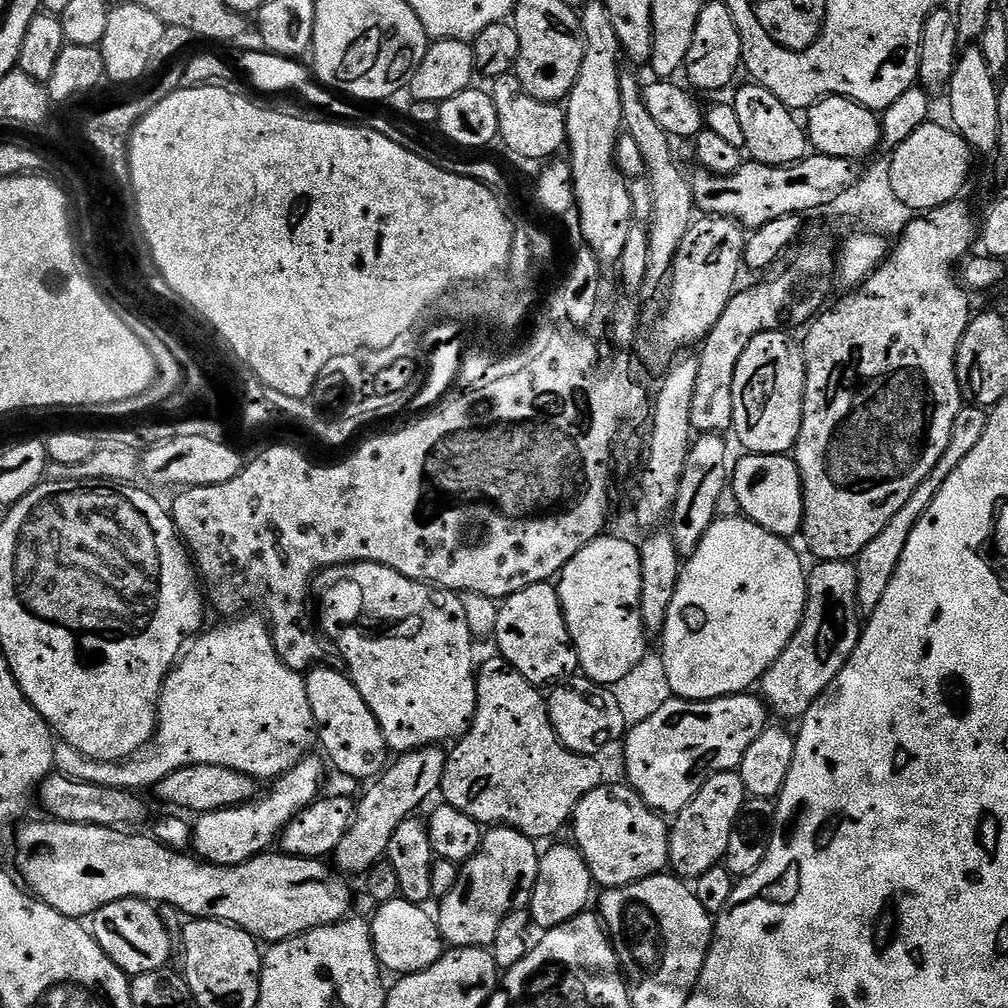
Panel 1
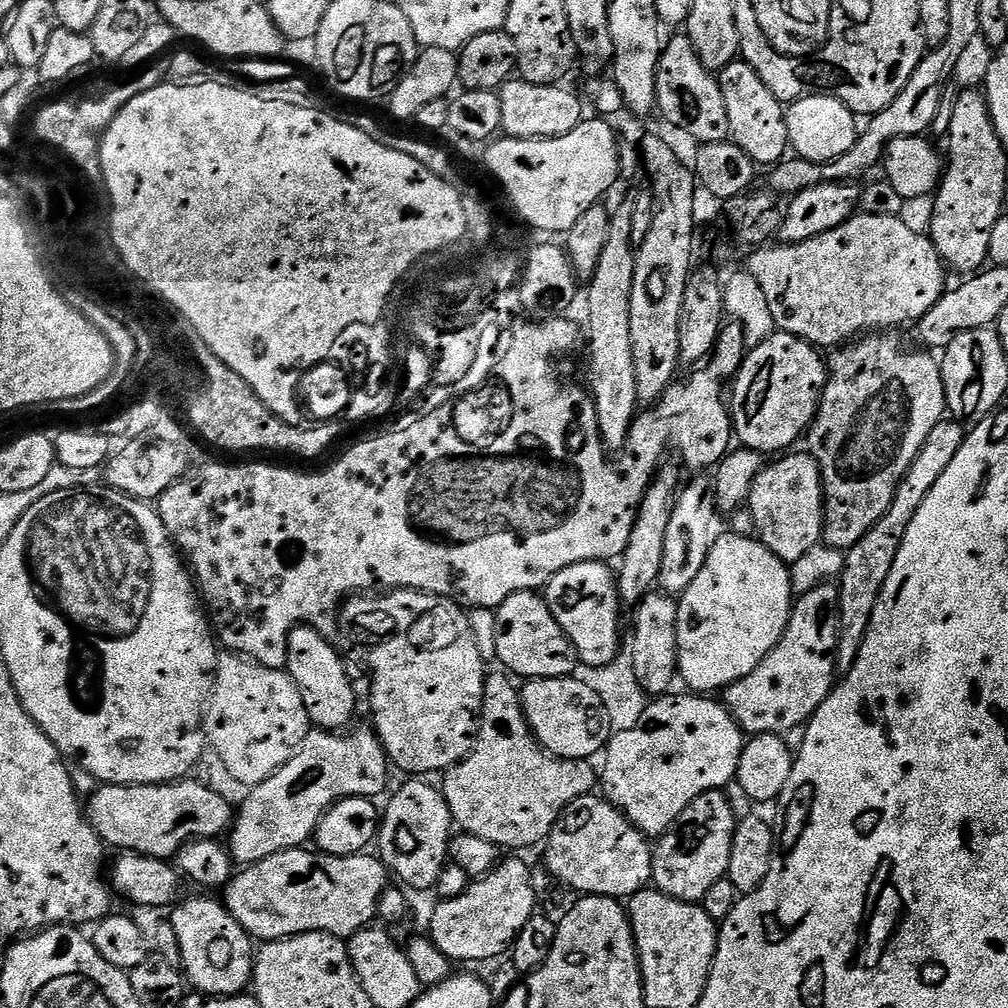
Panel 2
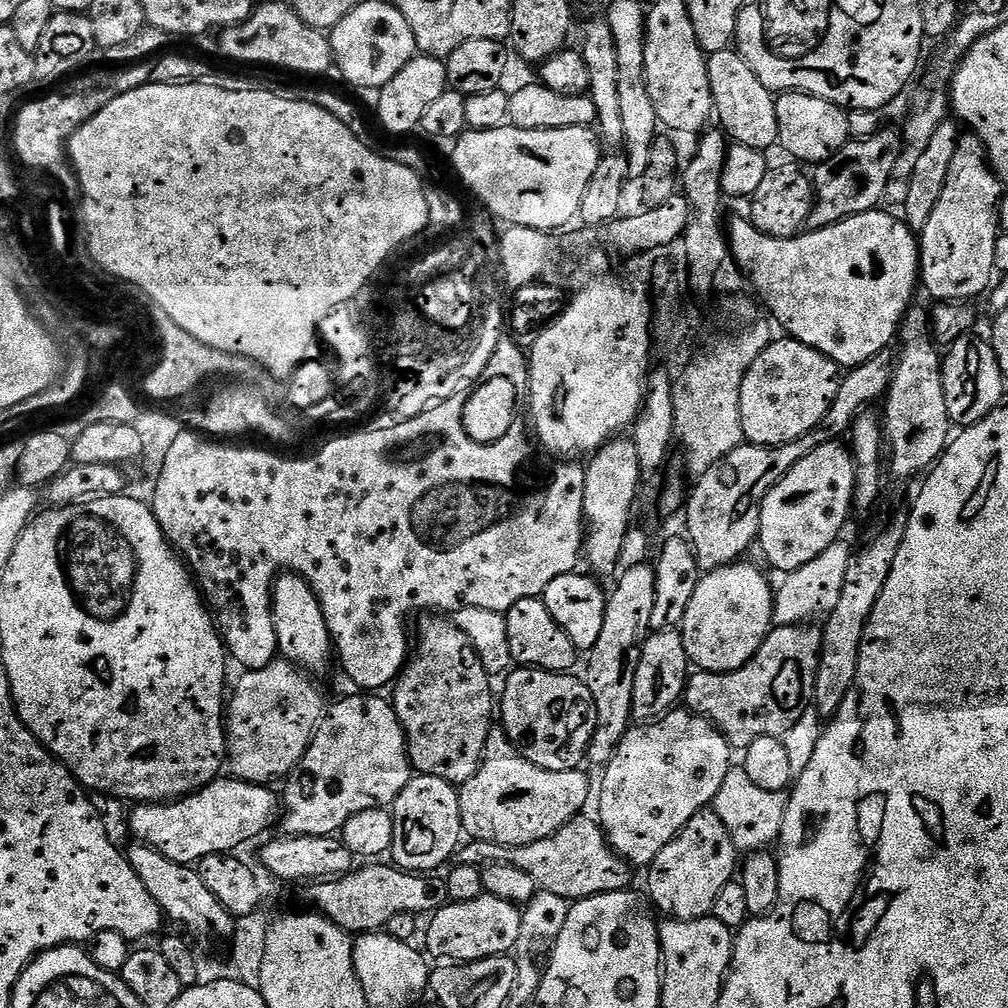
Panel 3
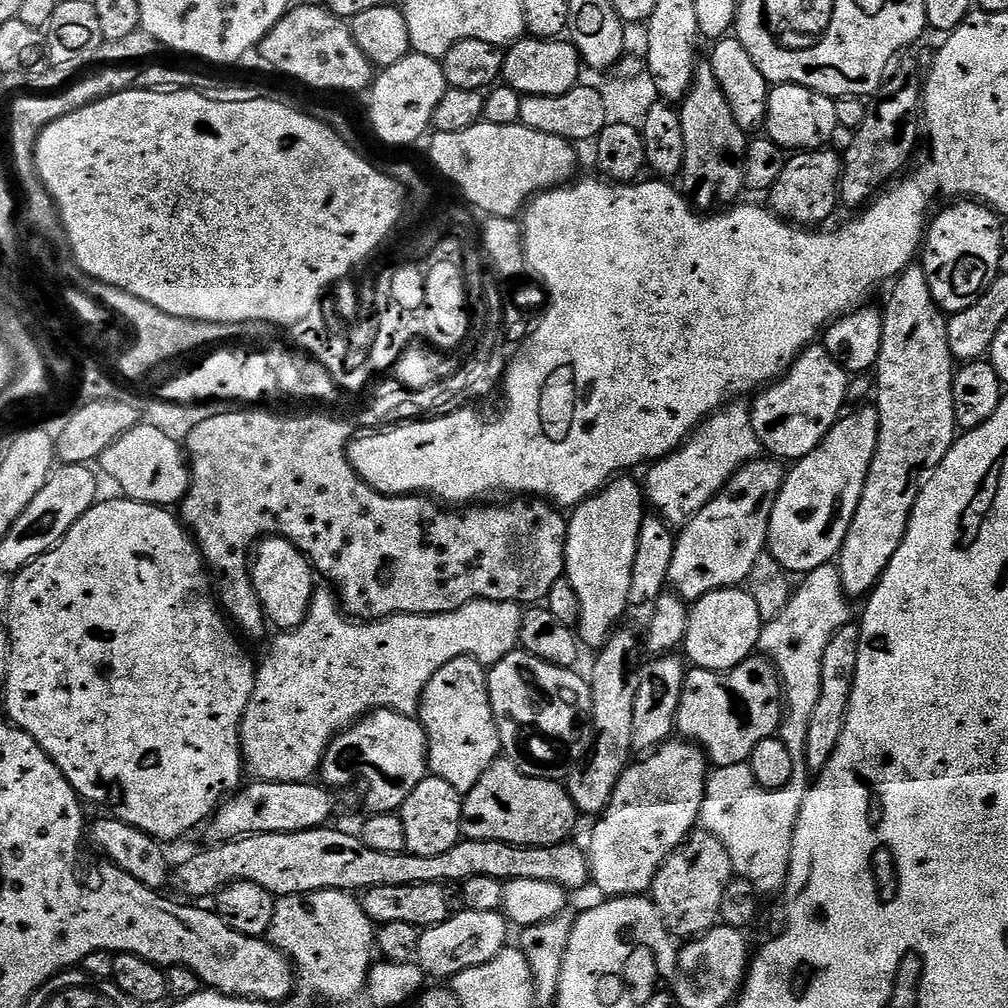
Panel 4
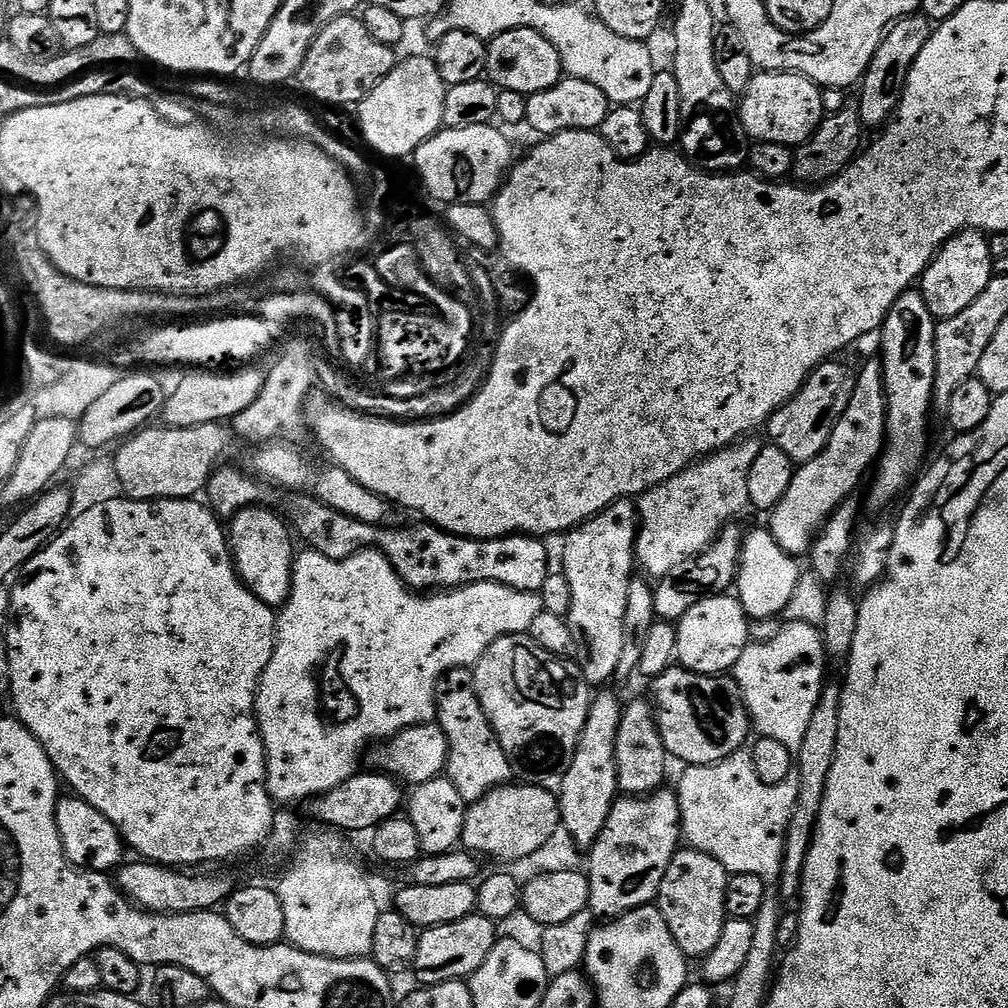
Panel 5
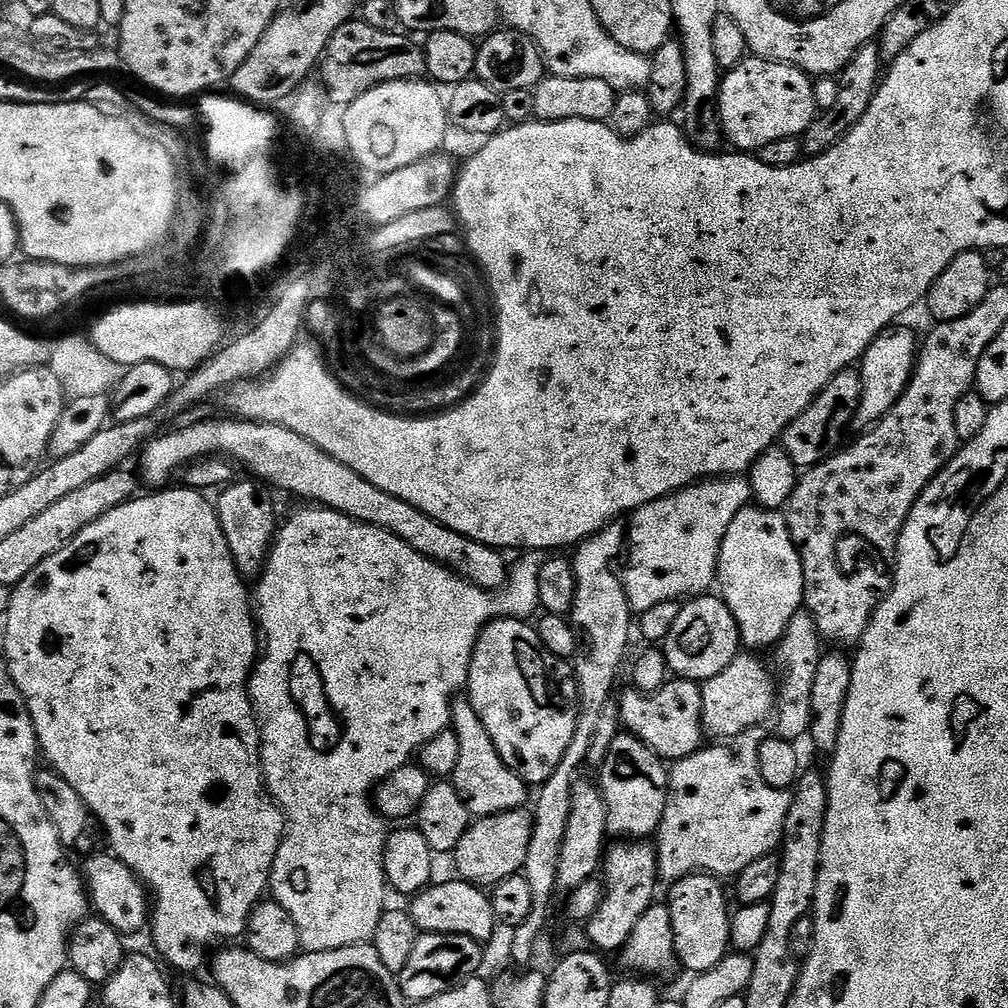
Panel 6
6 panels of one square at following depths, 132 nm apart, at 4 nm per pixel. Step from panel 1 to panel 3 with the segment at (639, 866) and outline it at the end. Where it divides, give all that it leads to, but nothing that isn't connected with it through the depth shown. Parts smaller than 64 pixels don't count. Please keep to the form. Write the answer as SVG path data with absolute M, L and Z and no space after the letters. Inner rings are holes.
M581 814L577 816L576 819L571 820L566 826L559 828L554 834L550 834L550 838L542 838L538 842L530 842L521 848L504 848L500 844L472 840L471 842L465 843L463 847L459 849L459 863L475 864L477 866L490 863L513 864L522 870L526 870L526 874L530 874L530 878L534 878L537 889L549 891L550 894L556 894L559 898L569 902L585 900L591 896L606 894L607 892L625 891L625 889L631 885L628 883L632 880L633 869L630 867L628 861L623 860L622 857L612 849L599 823L597 823L595 819L587 820L586 817L587 815Z

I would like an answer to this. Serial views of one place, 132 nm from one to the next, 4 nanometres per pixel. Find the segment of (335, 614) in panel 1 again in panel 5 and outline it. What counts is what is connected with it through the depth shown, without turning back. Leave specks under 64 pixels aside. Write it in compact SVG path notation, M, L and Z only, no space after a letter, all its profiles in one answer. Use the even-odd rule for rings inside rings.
M457 670L449 672L446 677L448 689L441 691L438 696L438 726L446 734L448 739L448 762L446 765L447 779L452 781L452 785L462 794L465 805L476 804L487 796L493 788L498 788L509 783L508 779L513 779L514 773L506 754L500 745L500 739L494 734L482 706L478 702L475 691L469 685L472 684L472 672L468 670Z

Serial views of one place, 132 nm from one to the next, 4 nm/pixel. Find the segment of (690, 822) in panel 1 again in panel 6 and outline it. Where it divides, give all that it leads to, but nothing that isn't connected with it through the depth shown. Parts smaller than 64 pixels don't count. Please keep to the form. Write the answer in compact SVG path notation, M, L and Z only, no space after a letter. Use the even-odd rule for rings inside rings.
M701 870L683 876L669 887L672 889L666 897L676 959L681 969L689 968L689 973L692 974L718 966L718 962L722 962L722 958L728 955L732 944L732 916L728 912L724 888L715 875L707 876L706 872Z

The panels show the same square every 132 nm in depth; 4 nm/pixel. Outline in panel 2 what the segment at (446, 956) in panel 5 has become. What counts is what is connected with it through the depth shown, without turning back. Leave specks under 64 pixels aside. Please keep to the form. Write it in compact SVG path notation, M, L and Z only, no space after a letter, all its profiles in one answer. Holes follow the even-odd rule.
M501 859L485 876L473 879L458 898L440 900L432 912L430 939L449 960L492 960L512 948L519 932L537 911L532 868L524 860Z

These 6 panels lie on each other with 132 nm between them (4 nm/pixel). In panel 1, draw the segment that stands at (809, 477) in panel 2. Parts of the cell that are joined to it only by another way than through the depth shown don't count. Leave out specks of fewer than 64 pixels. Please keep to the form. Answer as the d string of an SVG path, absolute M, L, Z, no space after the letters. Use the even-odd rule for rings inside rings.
M744 454L741 457L737 464L735 461L730 472L730 486L734 494L738 494L738 506L741 513L770 534L785 538L799 537L804 527L804 495L795 459L788 454L782 456Z

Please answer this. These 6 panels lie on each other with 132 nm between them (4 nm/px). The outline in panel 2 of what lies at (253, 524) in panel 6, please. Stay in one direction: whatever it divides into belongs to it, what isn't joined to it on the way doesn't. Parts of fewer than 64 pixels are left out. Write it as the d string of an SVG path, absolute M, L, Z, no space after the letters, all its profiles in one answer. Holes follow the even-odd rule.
M301 626L295 628L288 639L287 673L298 686L298 694L302 694L302 702L306 706L309 721L320 730L344 730L353 723L352 715L356 712L356 688L348 677L348 668L342 657L336 653L336 648L324 636L319 628Z

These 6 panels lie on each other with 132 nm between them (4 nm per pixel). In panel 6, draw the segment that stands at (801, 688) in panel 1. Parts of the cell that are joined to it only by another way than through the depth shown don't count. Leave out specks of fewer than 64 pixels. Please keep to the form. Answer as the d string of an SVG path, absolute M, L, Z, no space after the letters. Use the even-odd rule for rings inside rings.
M679 678L669 679L657 692L639 692L635 686L628 686L618 696L620 723L631 735L650 746L650 750L657 752L661 760L675 762L686 758L699 752L706 740L700 690L697 681Z

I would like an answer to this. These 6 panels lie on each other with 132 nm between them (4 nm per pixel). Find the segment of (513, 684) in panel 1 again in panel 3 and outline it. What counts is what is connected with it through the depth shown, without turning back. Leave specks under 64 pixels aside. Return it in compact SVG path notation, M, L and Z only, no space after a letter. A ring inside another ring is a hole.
M493 727L486 738L484 761L480 769L464 784L459 785L460 793L460 827L469 832L472 840L481 840L491 844L500 844L504 848L521 848L530 842L538 842L542 838L550 838L562 826L576 819L585 811L584 803L588 800L588 780L583 771L555 772L534 766L522 756L509 738L503 727Z

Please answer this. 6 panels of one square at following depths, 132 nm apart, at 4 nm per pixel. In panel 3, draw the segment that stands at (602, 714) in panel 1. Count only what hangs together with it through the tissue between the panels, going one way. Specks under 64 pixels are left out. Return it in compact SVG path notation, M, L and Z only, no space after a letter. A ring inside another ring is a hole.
M520 666L509 671L503 681L504 697L498 700L499 723L520 754L534 766L571 772L585 763L596 729L596 707L587 683L574 677Z

